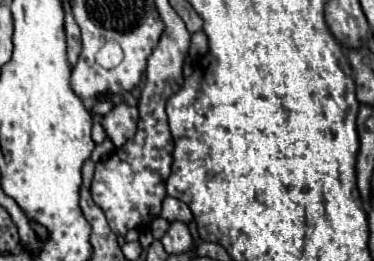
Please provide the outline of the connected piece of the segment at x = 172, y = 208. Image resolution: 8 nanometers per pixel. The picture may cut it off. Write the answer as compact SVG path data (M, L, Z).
M166 197L162 201L162 215L168 221L182 221L182 223L190 223L192 221L192 213L186 207L186 203L182 203L180 199L174 197Z

